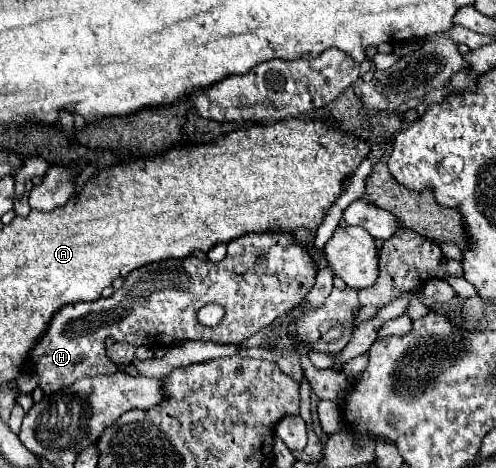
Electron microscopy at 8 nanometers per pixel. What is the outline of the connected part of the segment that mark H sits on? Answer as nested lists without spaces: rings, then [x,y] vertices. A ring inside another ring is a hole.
[[[248,233],[228,243],[228,253],[220,263],[200,261],[196,257],[184,257],[174,261],[158,261],[150,263],[142,269],[136,269],[124,279],[124,285],[112,293],[108,299],[98,299],[92,303],[74,303],[66,305],[54,313],[46,335],[32,349],[32,359],[36,361],[32,373],[40,377],[40,387],[44,393],[54,393],[64,389],[66,385],[82,379],[98,375],[98,367],[106,367],[102,363],[102,347],[104,339],[110,335],[116,341],[132,341],[132,345],[172,345],[178,341],[214,341],[220,345],[242,343],[248,337],[256,335],[260,329],[268,327],[278,315],[286,315],[292,311],[306,293],[314,287],[318,273],[318,265],[312,259],[306,245],[298,243],[292,233]],[[206,303],[220,303],[226,311],[224,319],[216,327],[204,327],[196,319],[196,311]]]

